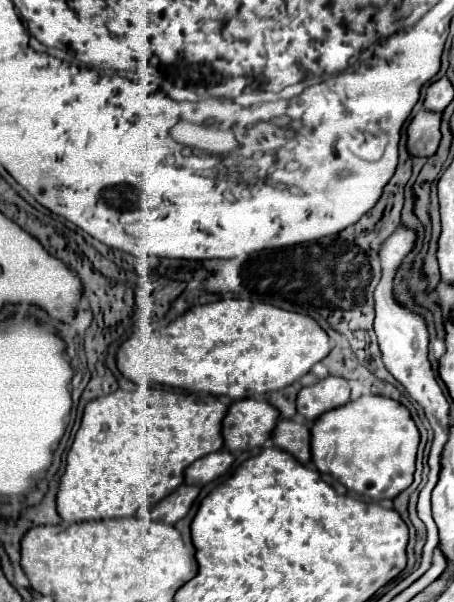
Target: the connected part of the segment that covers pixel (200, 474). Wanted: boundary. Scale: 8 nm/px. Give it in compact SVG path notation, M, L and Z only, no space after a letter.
M220 449L216 453L210 453L198 461L194 461L184 477L188 485L206 485L214 479L218 479L220 475L224 475L234 463L234 455L228 449Z

